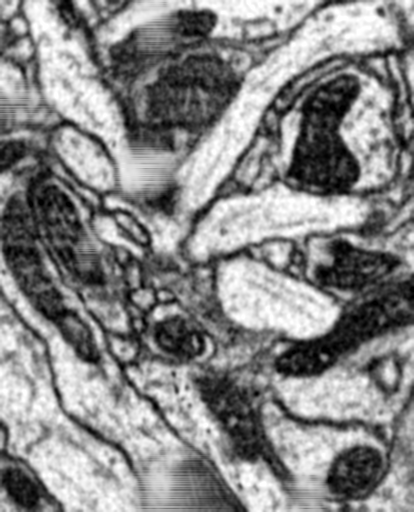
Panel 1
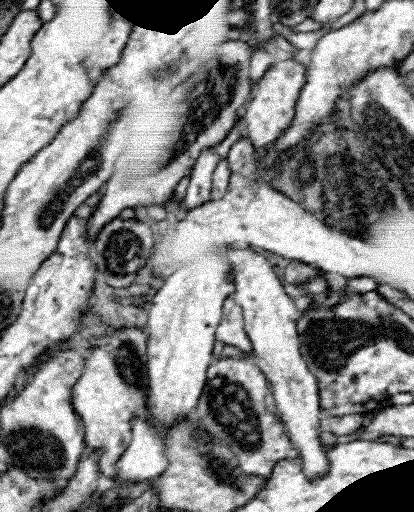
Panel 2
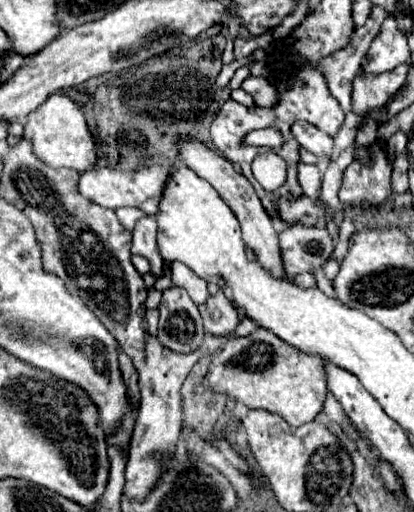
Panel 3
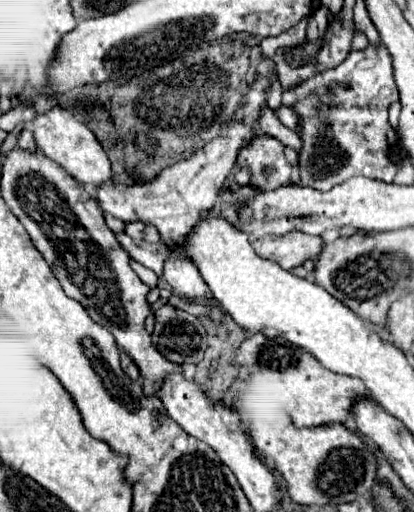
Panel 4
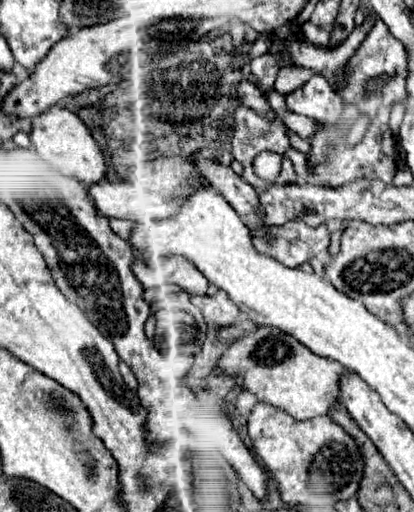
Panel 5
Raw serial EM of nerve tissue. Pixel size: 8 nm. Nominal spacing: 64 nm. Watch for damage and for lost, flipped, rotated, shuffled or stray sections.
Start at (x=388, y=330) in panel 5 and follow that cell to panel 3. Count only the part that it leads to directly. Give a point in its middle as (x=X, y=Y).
(x=194, y=225)

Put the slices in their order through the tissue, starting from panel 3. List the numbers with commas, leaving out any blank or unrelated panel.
3, 5, 4, 2, 1

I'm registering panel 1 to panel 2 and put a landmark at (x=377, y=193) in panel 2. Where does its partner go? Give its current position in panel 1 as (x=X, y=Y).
(x=189, y=71)

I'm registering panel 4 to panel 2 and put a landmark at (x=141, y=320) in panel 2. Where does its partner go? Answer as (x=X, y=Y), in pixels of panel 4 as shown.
(x=246, y=335)

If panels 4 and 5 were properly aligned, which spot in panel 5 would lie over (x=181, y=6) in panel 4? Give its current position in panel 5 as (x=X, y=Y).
(x=182, y=0)

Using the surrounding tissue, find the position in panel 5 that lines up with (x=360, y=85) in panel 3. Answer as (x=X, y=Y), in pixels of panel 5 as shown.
(x=356, y=80)

